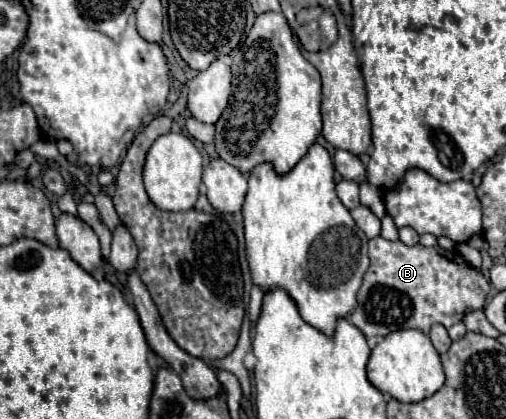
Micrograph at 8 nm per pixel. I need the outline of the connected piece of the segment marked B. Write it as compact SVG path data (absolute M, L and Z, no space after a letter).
M375 237L369 241L369 259L371 265L357 291L357 305L347 317L365 337L389 335L409 327L427 333L433 323L441 323L449 329L463 321L469 311L483 309L489 295L489 281L479 269L471 267L457 249L445 251L437 245L423 247L419 243L409 247L401 241Z

